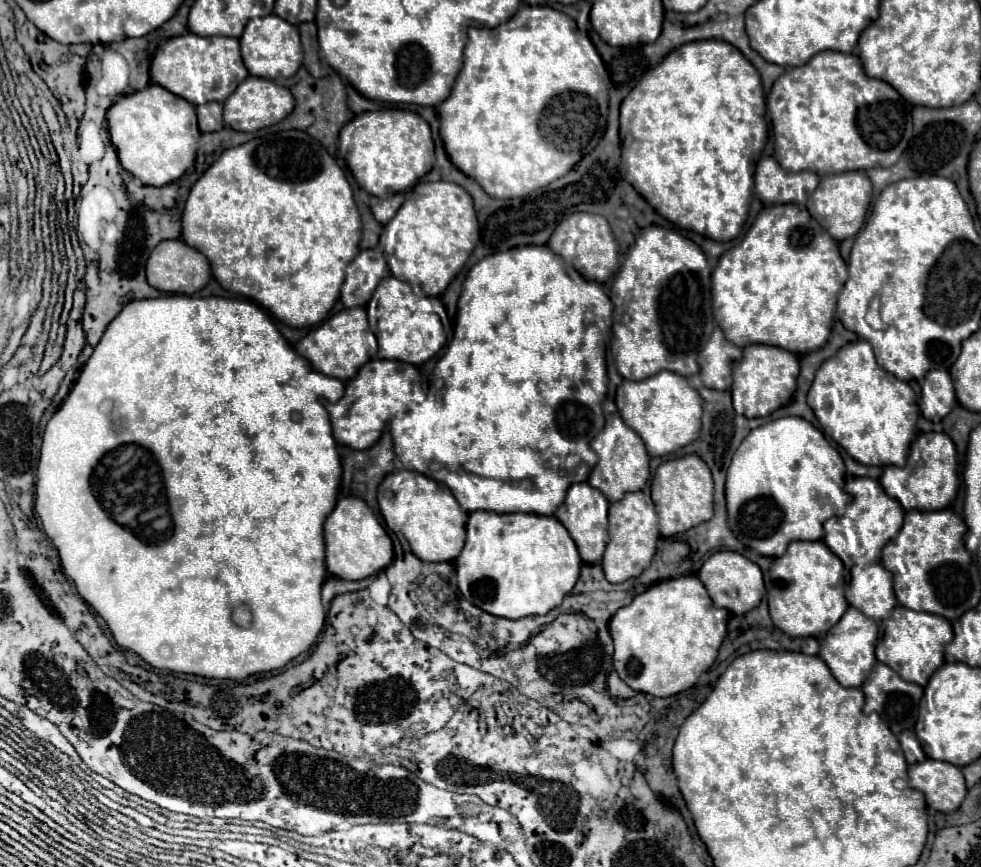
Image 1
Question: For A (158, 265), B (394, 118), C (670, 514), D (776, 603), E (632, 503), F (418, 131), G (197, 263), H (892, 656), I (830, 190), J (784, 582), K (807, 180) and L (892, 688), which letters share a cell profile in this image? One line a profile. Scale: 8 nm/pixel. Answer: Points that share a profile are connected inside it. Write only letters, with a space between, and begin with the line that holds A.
A G
B F
C
D J
E
H
I
K
L

